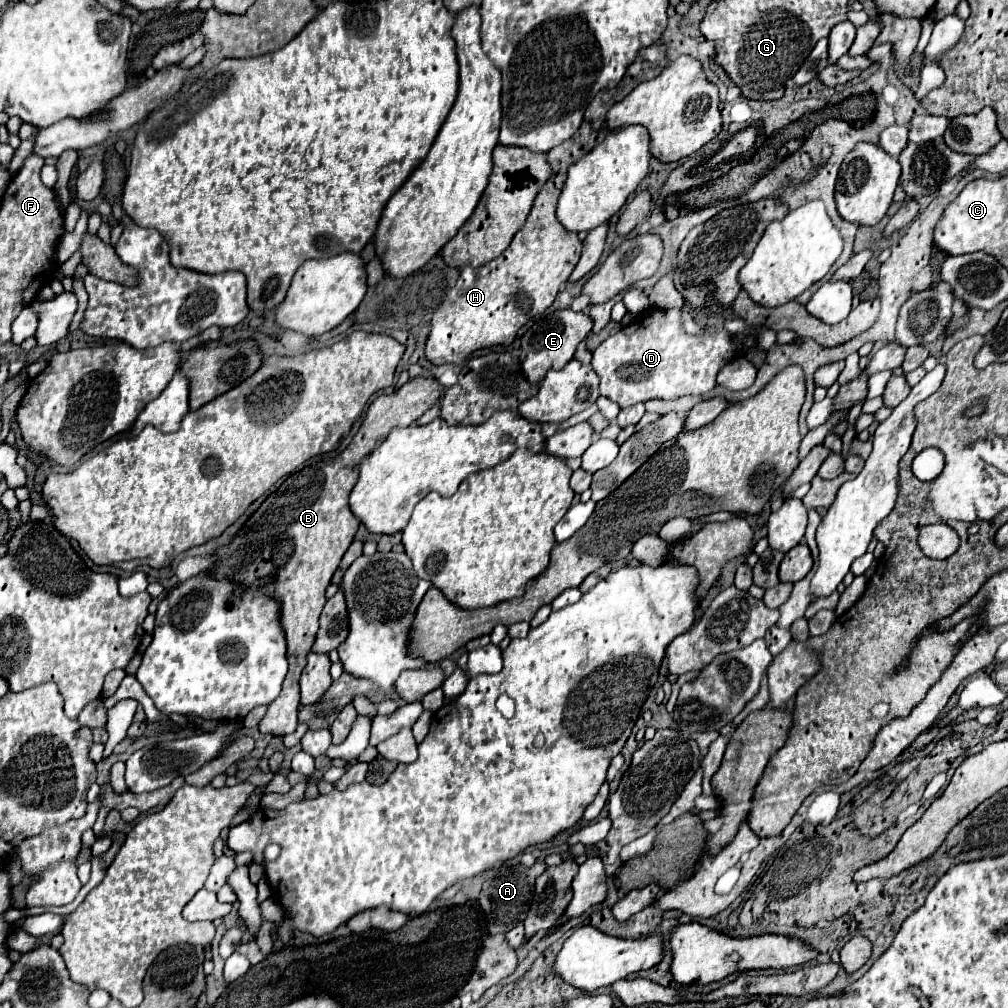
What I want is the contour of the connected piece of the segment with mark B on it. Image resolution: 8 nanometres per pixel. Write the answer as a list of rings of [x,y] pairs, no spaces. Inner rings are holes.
[[[414,378],[394,394],[378,396],[368,406],[356,436],[344,452],[330,460],[322,460],[322,466],[320,462],[314,462],[290,474],[246,520],[232,542],[216,548],[214,556],[218,560],[210,570],[206,570],[208,574],[216,580],[230,580],[240,588],[272,578],[272,582],[264,582],[262,590],[280,604],[280,624],[286,634],[286,658],[290,668],[280,696],[268,706],[266,716],[258,724],[262,734],[288,736],[298,726],[298,678],[316,638],[318,618],[326,604],[324,592],[360,526],[348,508],[348,494],[358,480],[358,464],[362,456],[382,444],[392,428],[410,426],[416,422],[440,398],[442,392],[444,388],[434,378]]]

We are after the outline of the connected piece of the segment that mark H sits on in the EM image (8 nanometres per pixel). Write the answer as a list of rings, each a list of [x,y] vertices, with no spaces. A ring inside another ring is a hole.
[[[582,122],[572,138],[548,152],[552,176],[536,194],[532,210],[510,246],[490,264],[478,268],[464,266],[456,286],[434,312],[432,330],[426,340],[426,358],[432,364],[462,364],[476,350],[512,344],[518,330],[554,302],[560,284],[568,280],[582,252],[578,236],[556,220],[556,200],[566,182],[568,168],[598,146],[604,136],[606,130],[592,130],[590,122]]]

